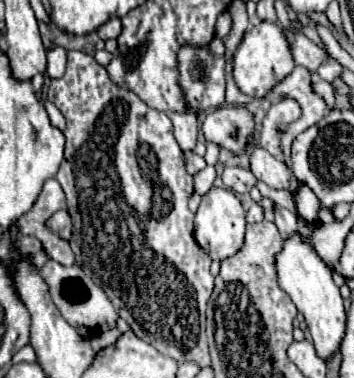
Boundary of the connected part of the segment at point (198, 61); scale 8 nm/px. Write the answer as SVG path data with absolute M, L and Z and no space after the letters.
M214 36L212 42L204 46L192 46L184 44L178 50L178 84L184 94L186 102L186 112L206 112L210 108L218 108L224 104L224 68L226 68L226 58L224 58L224 42Z

